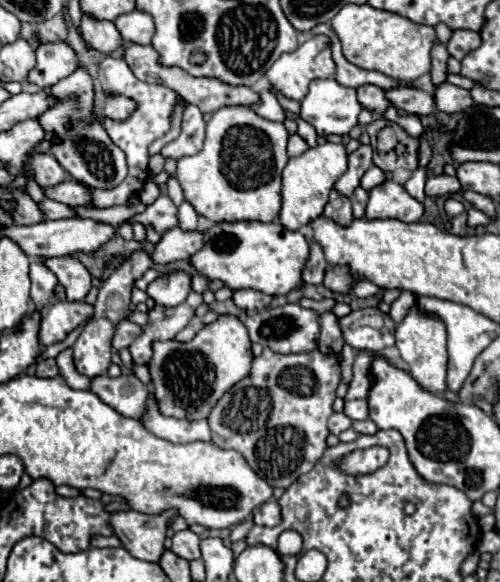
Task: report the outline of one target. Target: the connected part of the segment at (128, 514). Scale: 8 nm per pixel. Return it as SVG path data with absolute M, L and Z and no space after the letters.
M175 509L167 510L160 516L144 516L136 510L120 510L112 514L110 524L132 556L158 564L160 552L164 552L166 523L175 515Z

